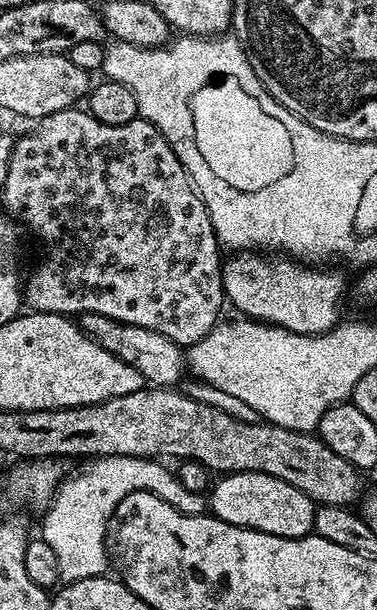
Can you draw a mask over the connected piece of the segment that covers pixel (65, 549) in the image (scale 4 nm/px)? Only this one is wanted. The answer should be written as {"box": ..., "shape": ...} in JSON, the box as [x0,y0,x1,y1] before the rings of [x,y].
{"box":[39,455,207,584],"shape":[[[103,455],[82,463],[85,464],[70,479],[69,476],[62,478],[61,486],[53,494],[53,500],[44,508],[45,520],[39,531],[39,537],[51,545],[55,558],[59,560],[62,584],[74,583],[76,579],[98,578],[97,551],[99,555],[109,518],[111,513],[115,513],[115,505],[119,505],[127,493],[155,493],[155,497],[167,501],[184,515],[199,515],[206,510],[207,503],[201,495],[175,485],[174,472],[170,468],[168,471],[164,462],[126,455]]]}

